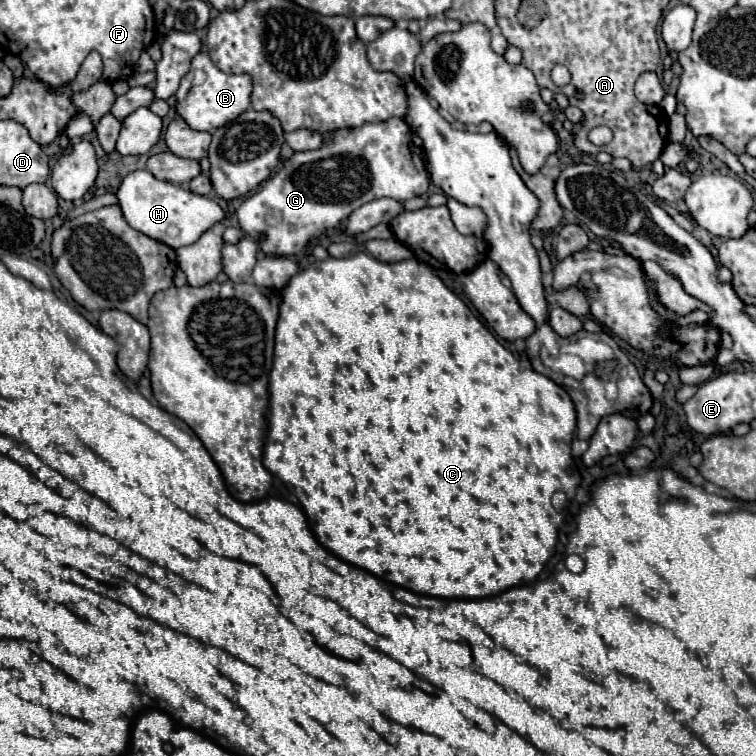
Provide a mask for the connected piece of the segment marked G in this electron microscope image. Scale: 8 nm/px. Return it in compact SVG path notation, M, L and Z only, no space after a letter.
M390 118L384 122L368 122L360 128L334 132L334 142L320 150L296 152L288 158L282 168L244 204L236 210L240 228L246 236L258 242L264 254L292 256L306 248L306 244L330 228L340 226L356 208L376 198L394 198L404 202L414 196L428 192L430 178L422 158L422 150L412 144L412 130L404 118Z

